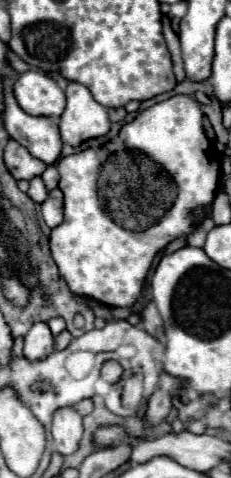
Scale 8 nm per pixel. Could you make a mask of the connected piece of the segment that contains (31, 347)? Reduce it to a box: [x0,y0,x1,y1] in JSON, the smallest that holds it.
[24,322,54,362]

